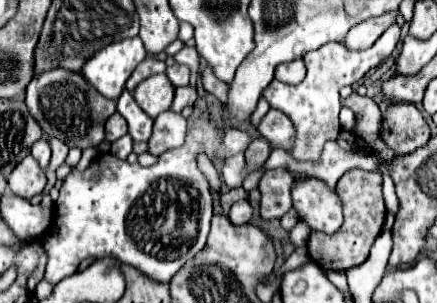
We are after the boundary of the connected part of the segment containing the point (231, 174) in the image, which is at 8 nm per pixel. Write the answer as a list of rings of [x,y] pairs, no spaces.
[[[238,153],[230,159],[224,161],[222,165],[222,181],[234,189],[234,187],[240,187],[242,181],[246,179],[246,163],[244,163],[244,153]]]

